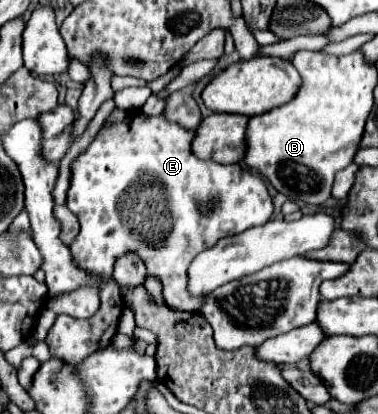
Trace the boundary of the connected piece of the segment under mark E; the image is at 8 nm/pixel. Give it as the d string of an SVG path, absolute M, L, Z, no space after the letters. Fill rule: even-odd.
M139 112L131 114L123 120L113 124L111 128L99 130L97 138L91 146L73 162L71 166L71 188L67 192L67 208L79 218L79 234L69 246L73 250L73 264L77 264L85 274L89 274L95 282L87 284L85 288L77 288L77 292L65 292L65 296L57 296L57 300L47 300L45 308L41 310L31 338L35 342L45 340L49 328L53 326L59 314L75 316L75 318L89 318L99 310L99 284L107 284L112 278L113 262L117 256L125 252L137 252L147 272L155 274L163 282L163 294L167 304L173 310L187 310L197 312L203 306L201 298L193 298L187 292L187 266L189 262L201 252L217 244L219 238L235 236L247 228L265 224L273 212L271 198L267 194L265 182L251 174L249 168L241 164L217 164L211 160L199 160L191 154L189 144L193 140L193 130L185 130L175 122L165 120L163 116L141 116ZM195 202L211 202L215 204L209 216L201 216L197 212Z

